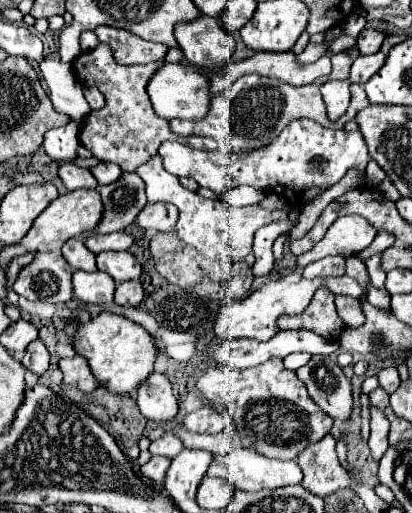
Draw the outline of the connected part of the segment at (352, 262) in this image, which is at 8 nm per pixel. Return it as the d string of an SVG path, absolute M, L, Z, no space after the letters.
M355 255L347 257L345 274L356 279L358 283L361 285L361 287L363 287L363 290L365 292L360 297L360 303L364 303L367 300L366 281L369 279L369 274L364 262L360 260L358 256Z

